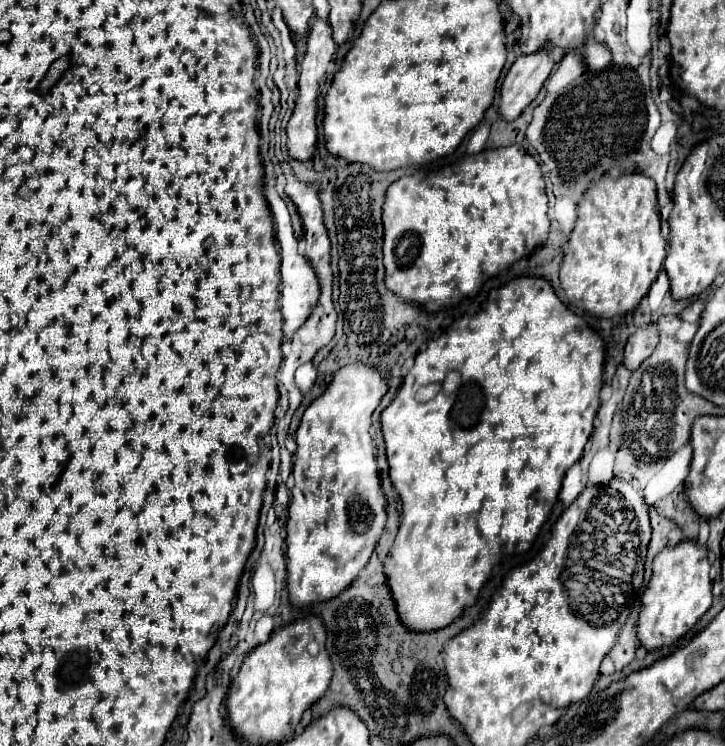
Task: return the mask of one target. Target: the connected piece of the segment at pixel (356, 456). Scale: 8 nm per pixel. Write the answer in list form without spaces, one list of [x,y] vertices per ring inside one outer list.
[[[353,362],[339,368],[327,390],[309,404],[301,424],[295,432],[297,452],[293,464],[295,486],[291,488],[289,520],[287,520],[287,590],[295,606],[305,606],[335,598],[341,590],[351,586],[359,570],[369,562],[377,540],[387,522],[387,498],[381,488],[377,446],[369,434],[371,414],[387,392],[387,382],[375,366]]]

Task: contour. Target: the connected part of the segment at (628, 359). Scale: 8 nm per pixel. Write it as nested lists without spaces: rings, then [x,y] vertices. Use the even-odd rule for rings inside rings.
[[[651,322],[643,328],[637,328],[635,334],[629,336],[629,342],[625,346],[625,366],[629,370],[635,370],[645,358],[651,356],[651,352],[655,350],[655,346],[659,344],[659,332],[657,332],[657,324]]]

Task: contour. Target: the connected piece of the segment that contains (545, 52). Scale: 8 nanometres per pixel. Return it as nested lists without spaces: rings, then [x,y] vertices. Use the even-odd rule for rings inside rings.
[[[543,46],[543,50],[537,50],[535,54],[521,54],[503,80],[499,114],[507,120],[517,118],[539,94],[553,66],[555,60],[551,46]]]

